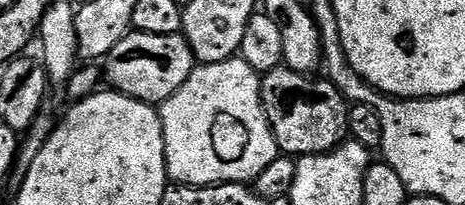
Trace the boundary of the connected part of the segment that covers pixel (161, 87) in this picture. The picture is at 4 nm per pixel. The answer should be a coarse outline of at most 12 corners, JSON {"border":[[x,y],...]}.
{"border":[[131,31],[104,58],[110,90],[159,107],[187,83],[184,36]]}

